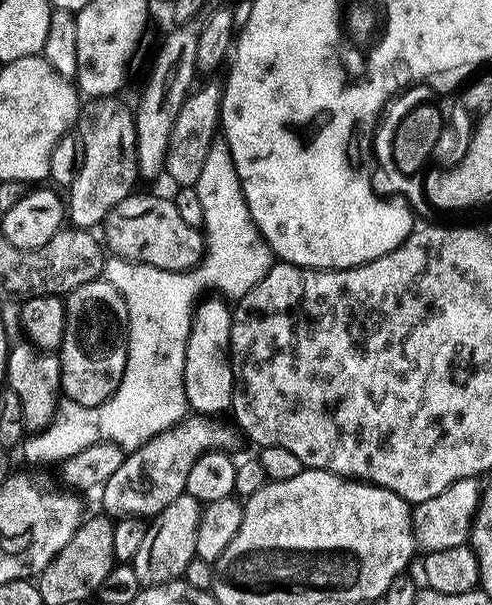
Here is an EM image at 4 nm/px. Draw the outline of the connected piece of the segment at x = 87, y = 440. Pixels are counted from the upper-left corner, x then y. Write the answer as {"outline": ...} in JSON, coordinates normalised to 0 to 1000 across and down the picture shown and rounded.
{"outline":[[[437,230],[423,243],[423,263],[415,263],[398,311],[415,340],[419,420],[411,423],[409,435],[394,445],[360,451],[307,438],[280,438],[230,421],[213,426],[207,458],[228,468],[236,481],[244,481],[260,507],[264,565],[252,620],[240,645],[211,666],[185,676],[152,663],[120,661],[98,706],[79,716],[59,717],[41,737],[45,755],[57,767],[116,770],[171,745],[171,739],[187,739],[187,732],[205,729],[236,732],[258,745],[283,742],[301,732],[301,726],[348,709],[380,688],[370,621],[378,562],[398,499],[421,481],[459,494],[496,489],[537,461],[537,455],[545,455],[549,440],[561,431],[557,417],[512,362],[512,349],[504,349],[504,336],[488,309],[488,289],[480,289],[480,269],[472,269],[472,250],[457,230]]]}

